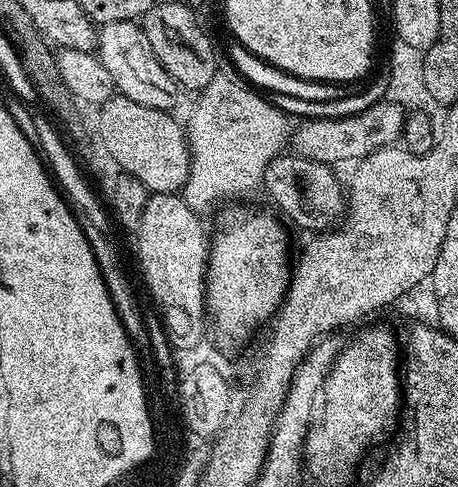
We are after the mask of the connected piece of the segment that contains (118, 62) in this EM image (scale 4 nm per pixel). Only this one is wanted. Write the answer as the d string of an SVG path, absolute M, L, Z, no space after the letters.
M123 20L103 25L96 37L95 54L102 65L106 66L119 95L130 98L130 102L138 102L138 106L169 111L168 103L175 98L176 92L178 93L178 85L174 77L162 66L162 62L158 62L150 46L150 38L146 38L143 27L137 21Z

